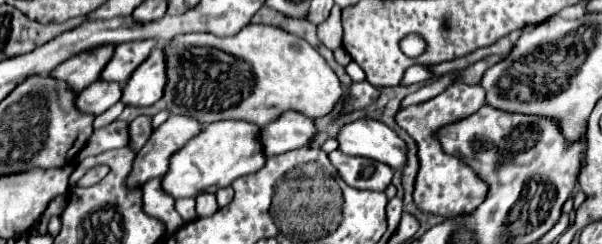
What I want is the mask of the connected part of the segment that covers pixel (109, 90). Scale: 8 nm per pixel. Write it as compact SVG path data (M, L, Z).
M98 80L84 88L76 98L76 106L88 114L102 114L122 98L122 86L118 82Z

